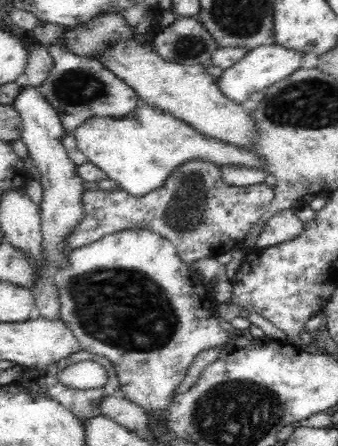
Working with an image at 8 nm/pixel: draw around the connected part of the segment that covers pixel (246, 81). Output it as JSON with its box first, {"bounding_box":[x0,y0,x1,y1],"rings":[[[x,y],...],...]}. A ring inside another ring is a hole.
{"bounding_box":[216,43,303,105],"rings":[[[275,43],[259,46],[250,49],[245,57],[236,61],[231,67],[224,69],[223,73],[216,78],[216,84],[228,100],[233,101],[237,105],[250,105],[249,97],[255,91],[261,92],[265,87],[269,87],[276,81],[291,75],[300,67],[302,58],[303,56],[300,56],[298,53],[289,51]]]}

